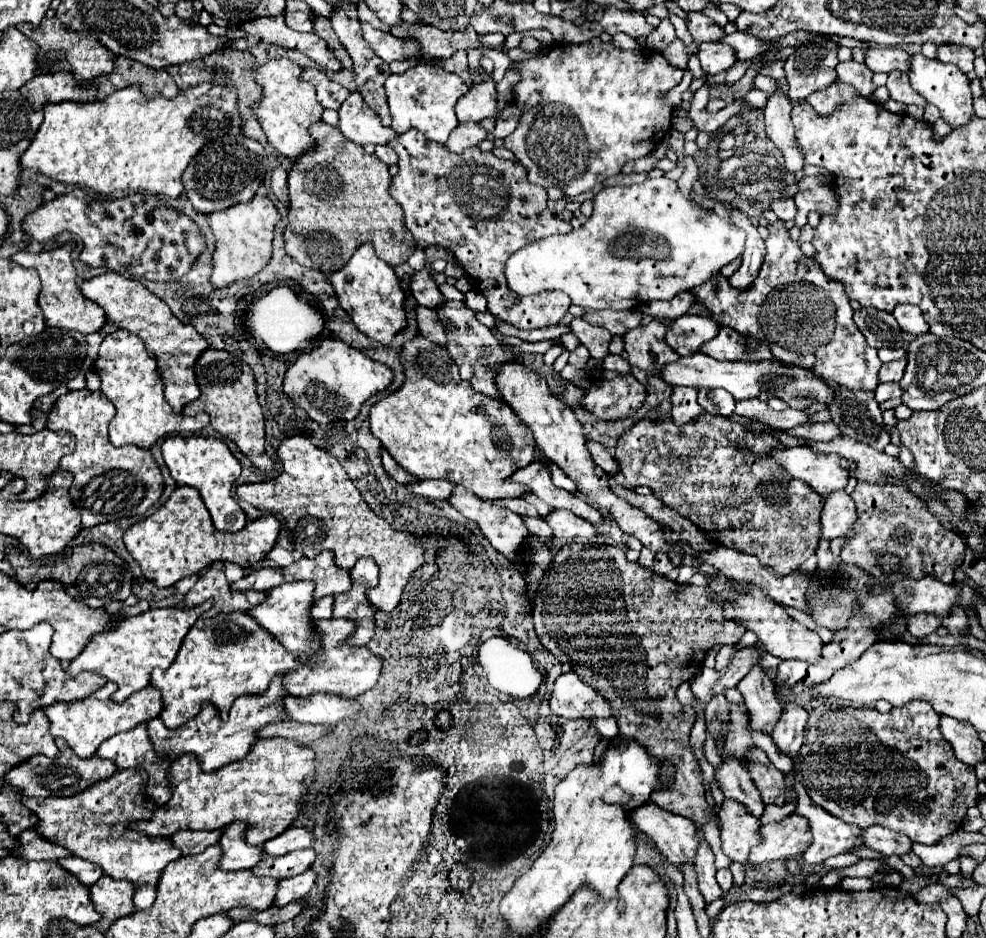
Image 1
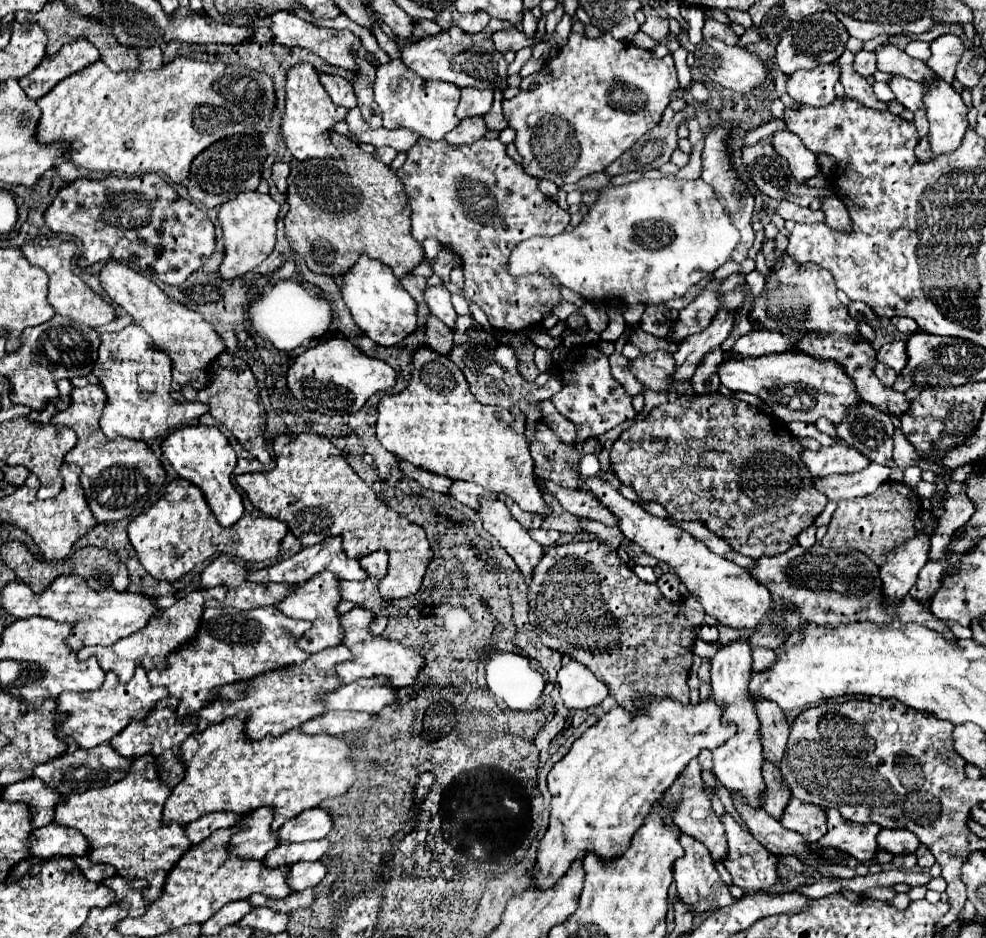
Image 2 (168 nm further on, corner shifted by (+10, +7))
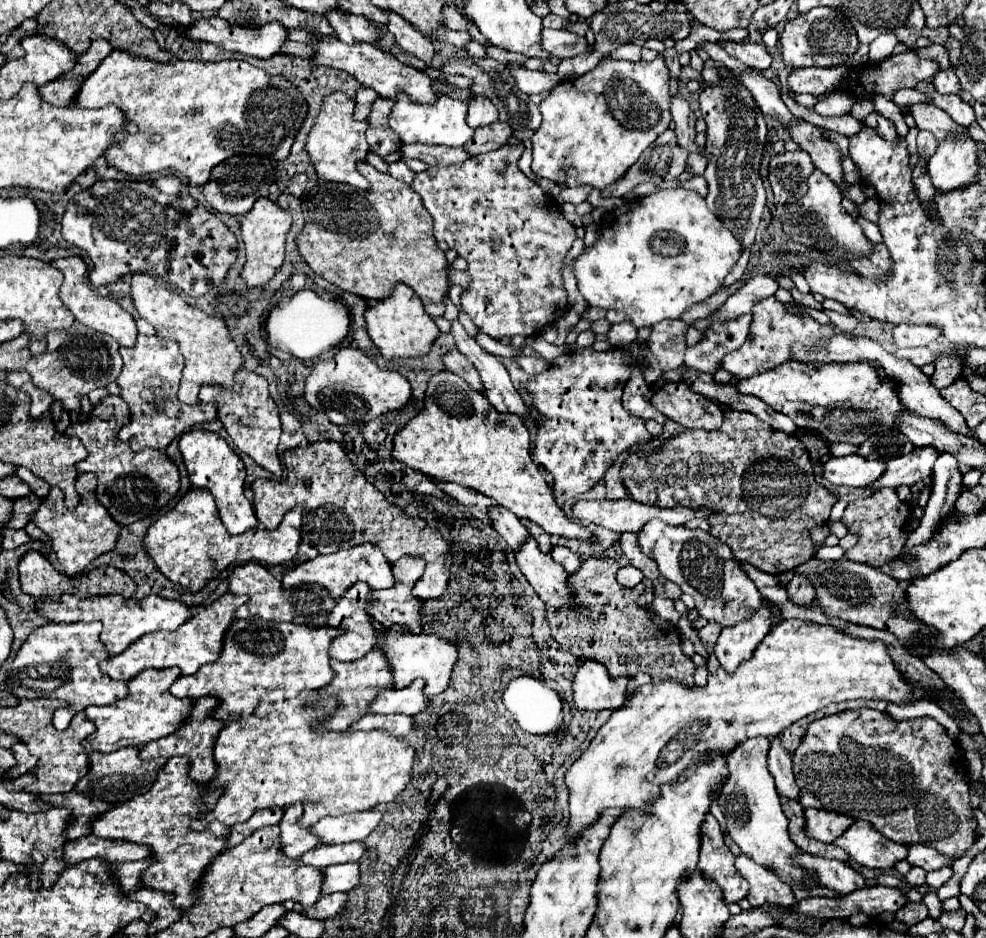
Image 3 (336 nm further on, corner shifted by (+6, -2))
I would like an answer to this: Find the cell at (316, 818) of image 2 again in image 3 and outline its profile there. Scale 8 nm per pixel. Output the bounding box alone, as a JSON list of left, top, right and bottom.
[310,809,382,845]

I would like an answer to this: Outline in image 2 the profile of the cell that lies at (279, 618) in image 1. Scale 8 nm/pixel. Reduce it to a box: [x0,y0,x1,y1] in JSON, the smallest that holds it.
[278,572,344,654]

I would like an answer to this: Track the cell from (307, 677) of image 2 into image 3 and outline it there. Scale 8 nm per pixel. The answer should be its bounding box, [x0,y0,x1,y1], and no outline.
[312,649,392,735]

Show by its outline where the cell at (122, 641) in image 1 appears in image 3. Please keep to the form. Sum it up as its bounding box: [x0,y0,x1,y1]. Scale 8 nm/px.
[100,593,248,681]

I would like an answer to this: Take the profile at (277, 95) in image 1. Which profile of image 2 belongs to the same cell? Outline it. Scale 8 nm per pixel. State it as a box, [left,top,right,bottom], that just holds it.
[282,64,348,160]

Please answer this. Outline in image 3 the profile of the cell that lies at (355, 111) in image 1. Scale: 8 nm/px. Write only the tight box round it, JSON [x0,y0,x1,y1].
[398,143,470,165]

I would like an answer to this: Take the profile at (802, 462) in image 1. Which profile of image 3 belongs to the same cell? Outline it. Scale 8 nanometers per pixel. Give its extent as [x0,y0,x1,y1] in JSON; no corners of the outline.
[826,455,886,487]

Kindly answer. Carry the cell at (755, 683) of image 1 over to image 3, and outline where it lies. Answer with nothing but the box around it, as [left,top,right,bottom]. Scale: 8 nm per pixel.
[768,737,798,797]

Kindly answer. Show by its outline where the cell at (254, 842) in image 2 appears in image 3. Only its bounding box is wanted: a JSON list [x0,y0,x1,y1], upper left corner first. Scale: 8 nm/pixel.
[280,803,318,859]

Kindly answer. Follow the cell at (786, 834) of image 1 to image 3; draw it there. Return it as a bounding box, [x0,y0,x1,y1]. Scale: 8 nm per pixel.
[804,811,852,843]

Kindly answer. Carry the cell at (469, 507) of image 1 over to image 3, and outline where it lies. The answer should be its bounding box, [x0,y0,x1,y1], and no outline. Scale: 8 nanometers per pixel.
[514,537,574,607]

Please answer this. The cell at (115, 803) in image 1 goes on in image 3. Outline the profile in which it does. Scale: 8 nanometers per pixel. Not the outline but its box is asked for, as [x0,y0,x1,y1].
[90,757,226,911]

